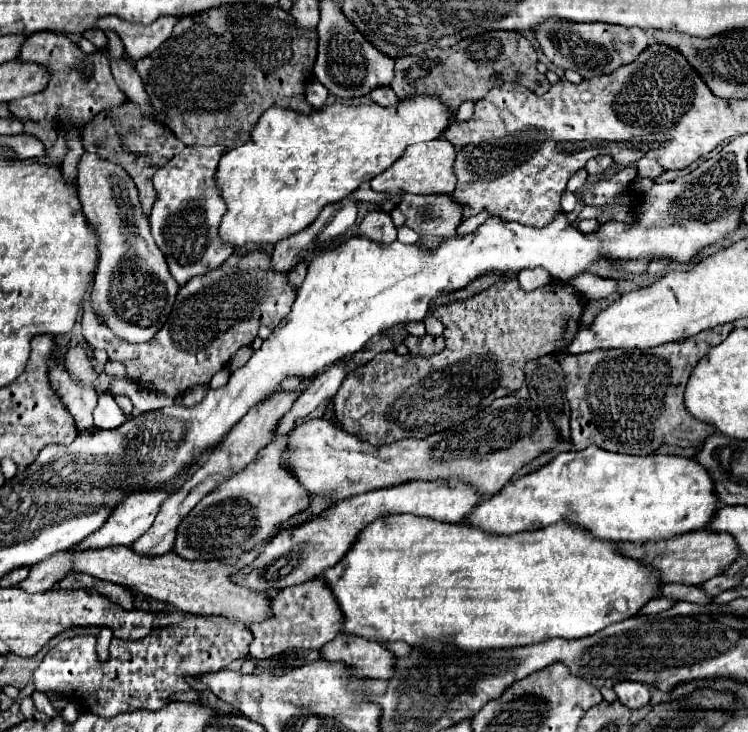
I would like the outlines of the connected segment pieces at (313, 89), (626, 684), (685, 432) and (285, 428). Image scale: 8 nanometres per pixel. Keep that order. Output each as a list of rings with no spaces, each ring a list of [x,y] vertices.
[[[316,79],[308,81],[308,85],[306,85],[306,99],[308,99],[308,103],[312,107],[320,109],[324,105],[326,97],[328,97],[328,89],[324,89],[320,81],[316,81]]]
[[[620,681],[620,685],[614,685],[612,689],[618,695],[618,701],[630,709],[640,709],[650,701],[648,685],[638,681]]]
[[[732,323],[718,325],[716,329],[708,329],[704,333],[698,333],[686,341],[676,343],[664,343],[652,349],[600,349],[592,353],[582,355],[568,355],[570,359],[564,363],[564,375],[566,375],[566,397],[570,403],[570,433],[572,443],[578,451],[596,445],[606,451],[614,453],[626,453],[626,455],[648,455],[654,449],[658,449],[662,443],[678,445],[678,447],[694,447],[706,441],[708,435],[714,433],[714,429],[706,423],[696,421],[686,413],[682,407],[684,401],[684,387],[686,381],[694,369],[694,365],[708,353],[710,347],[722,343],[732,331]]]
[[[338,361],[336,365],[330,365],[324,373],[318,373],[310,381],[308,389],[304,389],[304,393],[296,399],[290,413],[284,415],[284,419],[280,421],[280,427],[278,427],[276,433],[290,433],[296,419],[310,415],[320,403],[330,401],[338,393],[340,385],[342,385],[342,381],[348,373],[350,373],[348,361]]]

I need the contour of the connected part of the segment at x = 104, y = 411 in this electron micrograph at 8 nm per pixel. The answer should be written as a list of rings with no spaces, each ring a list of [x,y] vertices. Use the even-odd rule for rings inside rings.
[[[98,393],[98,405],[94,409],[94,425],[100,429],[112,429],[116,425],[122,425],[126,421],[126,415],[116,405],[114,397],[110,393]]]

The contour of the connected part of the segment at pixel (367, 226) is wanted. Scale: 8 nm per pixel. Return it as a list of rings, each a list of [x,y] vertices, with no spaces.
[[[370,211],[360,221],[356,235],[368,237],[370,241],[376,241],[376,243],[388,245],[388,243],[396,241],[396,227],[394,227],[394,223],[392,223],[388,213],[384,213],[384,211]]]

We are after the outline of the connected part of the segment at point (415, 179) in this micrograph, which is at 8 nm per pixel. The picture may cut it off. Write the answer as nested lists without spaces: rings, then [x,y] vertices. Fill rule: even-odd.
[[[434,139],[428,143],[418,143],[408,147],[400,161],[394,161],[390,169],[376,175],[370,181],[370,187],[374,191],[386,191],[396,195],[430,195],[430,193],[454,193],[456,189],[456,175],[454,175],[454,161],[456,161],[456,149],[450,141]]]

